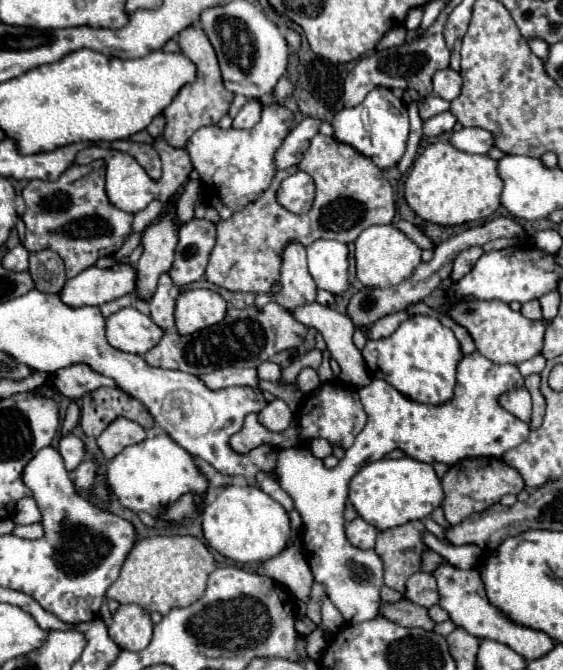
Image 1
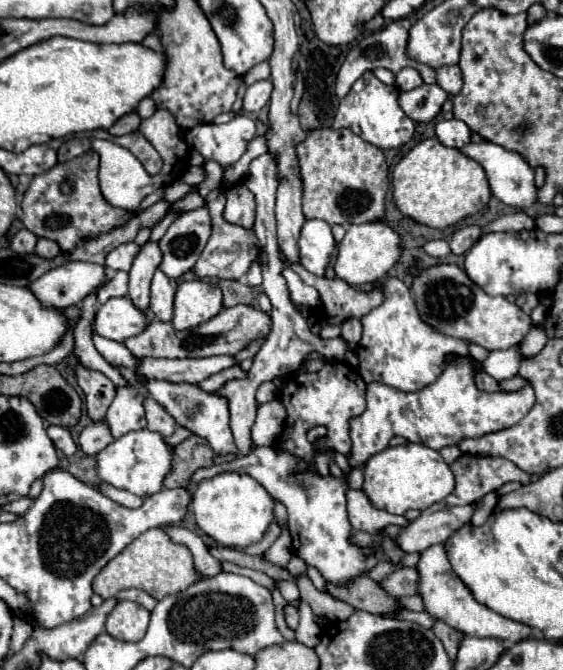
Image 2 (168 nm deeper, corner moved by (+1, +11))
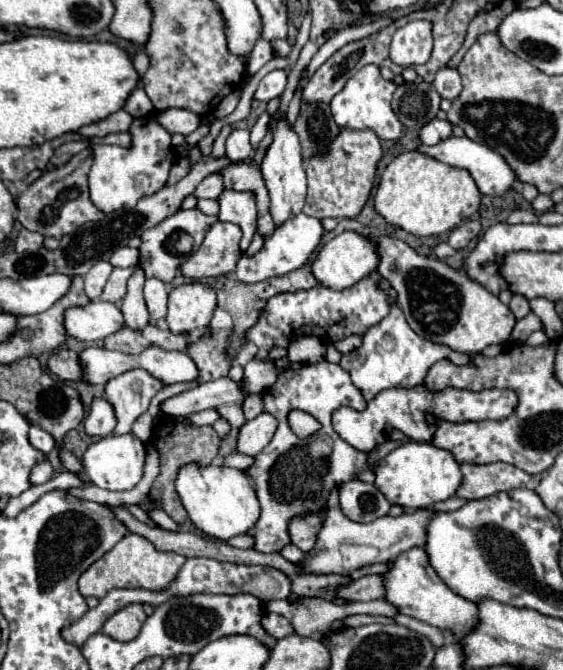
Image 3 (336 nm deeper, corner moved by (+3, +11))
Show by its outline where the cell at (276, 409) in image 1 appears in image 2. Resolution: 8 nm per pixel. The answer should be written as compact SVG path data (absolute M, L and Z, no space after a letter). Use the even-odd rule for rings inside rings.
M273 399L269 403L259 405L257 409L257 421L251 429L251 437L255 447L263 445L275 445L279 433L283 431L283 421L285 421L285 409L279 399Z

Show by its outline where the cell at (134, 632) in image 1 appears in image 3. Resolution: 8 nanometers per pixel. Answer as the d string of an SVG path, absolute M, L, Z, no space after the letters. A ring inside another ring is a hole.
M131 603L105 621L103 633L117 641L131 641L141 631L141 625L145 619L147 619L147 615L145 615L143 607L139 603Z

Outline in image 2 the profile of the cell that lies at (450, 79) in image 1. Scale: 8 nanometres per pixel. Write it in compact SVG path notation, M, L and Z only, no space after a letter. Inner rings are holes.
M443 65L437 69L437 85L441 89L445 89L451 97L459 93L459 89L463 87L463 77L461 77L461 69L457 65Z

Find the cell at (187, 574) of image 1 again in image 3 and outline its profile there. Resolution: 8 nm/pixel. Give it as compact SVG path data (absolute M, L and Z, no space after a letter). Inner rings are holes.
M127 533L111 551L107 551L101 559L97 559L85 573L81 573L77 585L83 597L93 595L97 599L105 597L107 591L115 587L141 587L141 589L151 589L151 591L163 591L175 579L183 563L185 563L185 557L177 553L157 551L147 539Z

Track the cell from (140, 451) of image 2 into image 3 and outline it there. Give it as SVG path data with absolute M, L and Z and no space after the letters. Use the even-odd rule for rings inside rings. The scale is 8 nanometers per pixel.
M111 435L103 437L97 443L89 445L83 455L83 467L89 477L89 481L101 489L109 491L129 491L133 489L139 479L143 477L143 465L145 465L145 445L135 435Z

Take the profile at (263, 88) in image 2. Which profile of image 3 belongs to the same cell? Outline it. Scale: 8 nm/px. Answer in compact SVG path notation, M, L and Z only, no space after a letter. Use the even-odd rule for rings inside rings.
M275 69L271 73L267 73L257 91L255 91L255 99L259 101L271 101L273 97L281 97L281 93L285 91L285 85L287 85L287 71L285 69Z

